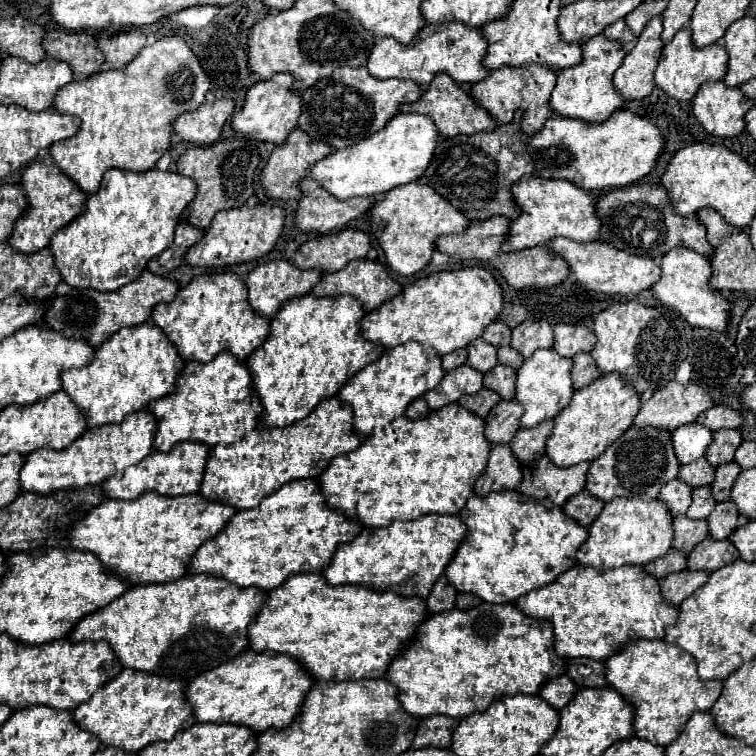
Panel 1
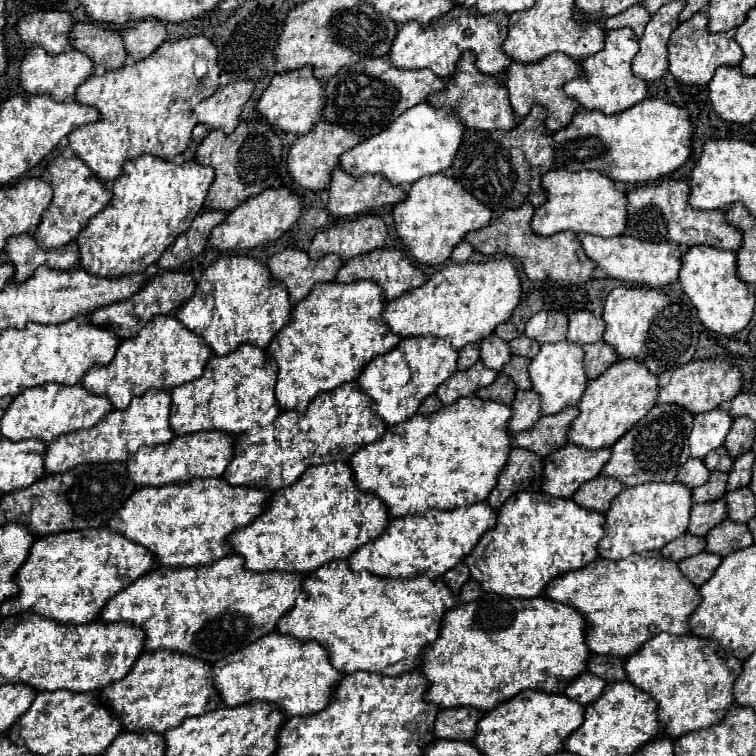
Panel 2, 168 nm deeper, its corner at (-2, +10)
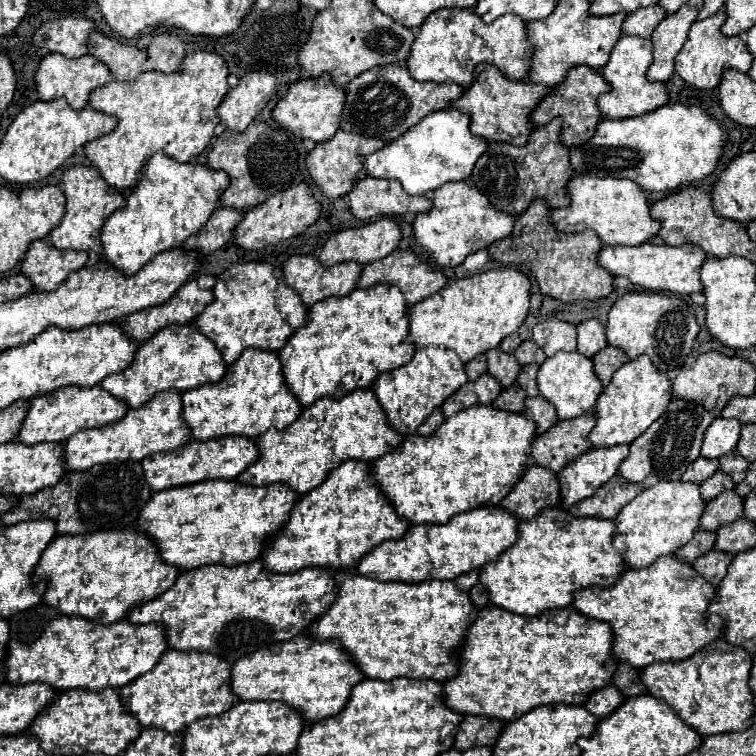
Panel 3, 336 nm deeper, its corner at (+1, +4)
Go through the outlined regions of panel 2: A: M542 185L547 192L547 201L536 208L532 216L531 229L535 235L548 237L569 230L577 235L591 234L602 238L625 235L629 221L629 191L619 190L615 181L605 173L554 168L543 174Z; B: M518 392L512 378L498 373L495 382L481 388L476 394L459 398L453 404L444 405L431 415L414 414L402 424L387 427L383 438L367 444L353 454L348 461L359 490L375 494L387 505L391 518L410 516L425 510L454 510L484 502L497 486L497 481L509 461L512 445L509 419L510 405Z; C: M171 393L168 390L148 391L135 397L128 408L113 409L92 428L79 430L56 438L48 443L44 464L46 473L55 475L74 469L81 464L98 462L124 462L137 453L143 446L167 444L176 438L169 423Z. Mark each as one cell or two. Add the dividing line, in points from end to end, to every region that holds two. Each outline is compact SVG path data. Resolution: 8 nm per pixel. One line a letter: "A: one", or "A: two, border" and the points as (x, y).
A: one
B: two, border (473, 395), (482, 399), (498, 401), (509, 406)
C: one

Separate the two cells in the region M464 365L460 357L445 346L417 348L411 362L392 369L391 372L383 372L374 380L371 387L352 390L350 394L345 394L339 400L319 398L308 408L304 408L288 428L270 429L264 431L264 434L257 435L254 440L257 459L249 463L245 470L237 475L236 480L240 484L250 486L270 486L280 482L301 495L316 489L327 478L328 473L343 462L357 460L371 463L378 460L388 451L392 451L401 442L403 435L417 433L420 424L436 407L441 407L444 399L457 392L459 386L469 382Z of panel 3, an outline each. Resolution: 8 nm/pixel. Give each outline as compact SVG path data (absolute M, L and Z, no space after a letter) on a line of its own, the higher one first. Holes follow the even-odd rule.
M423 346L416 349L411 362L380 374L371 389L396 432L403 435L417 433L420 424L436 407L441 407L444 399L469 382L464 365L460 357L445 346Z
M371 387L352 390L339 400L319 398L304 408L288 428L270 429L257 435L254 440L257 459L249 463L236 480L250 486L270 486L280 482L301 495L316 489L328 473L343 462L374 462L392 451L402 438L403 434L396 432L388 421Z

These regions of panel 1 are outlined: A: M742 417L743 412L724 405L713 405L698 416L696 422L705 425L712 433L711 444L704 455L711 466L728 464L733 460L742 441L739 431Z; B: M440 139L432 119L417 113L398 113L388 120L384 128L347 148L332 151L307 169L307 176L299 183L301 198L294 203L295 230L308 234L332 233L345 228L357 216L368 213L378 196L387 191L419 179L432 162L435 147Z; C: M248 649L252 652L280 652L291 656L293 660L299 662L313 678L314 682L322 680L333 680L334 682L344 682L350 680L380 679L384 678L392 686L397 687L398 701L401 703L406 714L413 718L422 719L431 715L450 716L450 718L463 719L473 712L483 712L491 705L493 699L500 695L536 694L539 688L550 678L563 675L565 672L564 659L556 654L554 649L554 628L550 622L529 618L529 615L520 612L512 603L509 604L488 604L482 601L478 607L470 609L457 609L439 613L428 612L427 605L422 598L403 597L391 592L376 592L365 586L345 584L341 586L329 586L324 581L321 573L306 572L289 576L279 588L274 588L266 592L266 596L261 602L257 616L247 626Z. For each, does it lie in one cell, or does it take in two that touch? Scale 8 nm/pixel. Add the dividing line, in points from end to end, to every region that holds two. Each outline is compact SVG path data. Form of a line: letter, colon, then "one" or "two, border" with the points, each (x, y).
A: two, border (738, 429), (722, 428), (711, 432)
B: two, border (307, 176), (310, 176), (326, 191), (342, 200), (353, 196), (375, 197)
C: two, border (430, 614), (417, 625), (412, 636), (388, 664), (384, 677)

